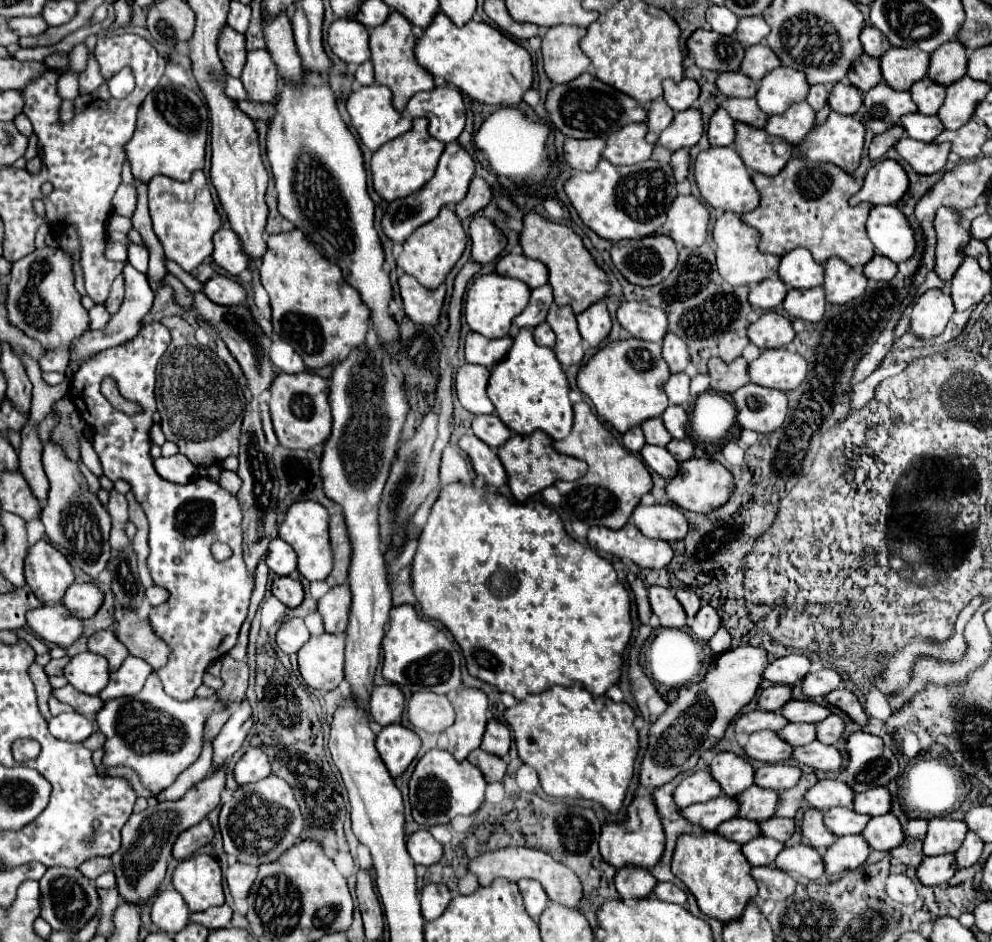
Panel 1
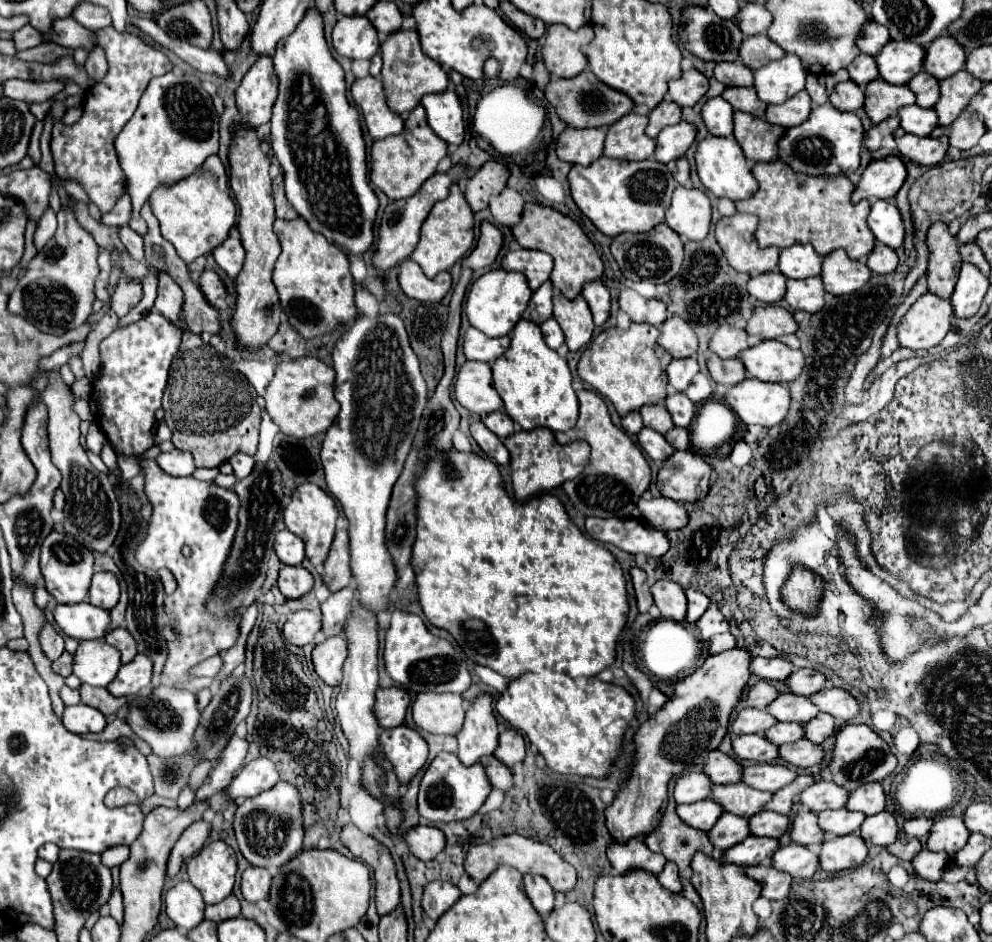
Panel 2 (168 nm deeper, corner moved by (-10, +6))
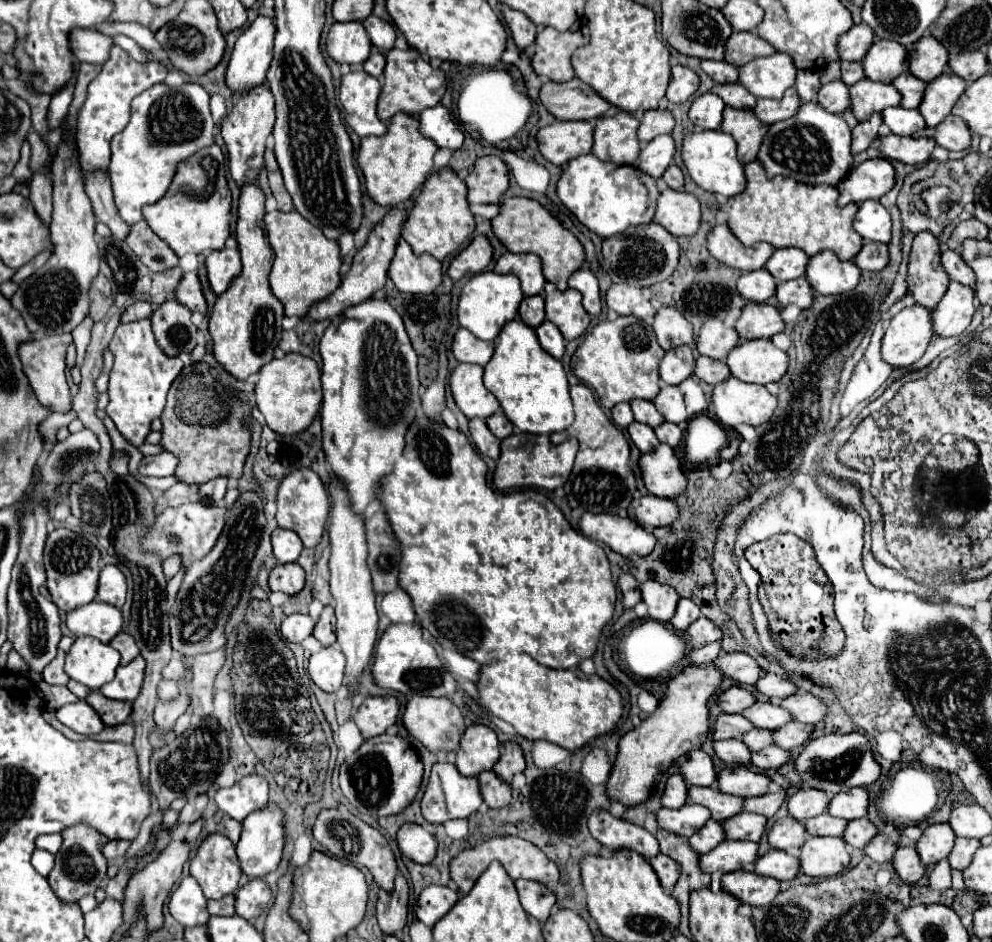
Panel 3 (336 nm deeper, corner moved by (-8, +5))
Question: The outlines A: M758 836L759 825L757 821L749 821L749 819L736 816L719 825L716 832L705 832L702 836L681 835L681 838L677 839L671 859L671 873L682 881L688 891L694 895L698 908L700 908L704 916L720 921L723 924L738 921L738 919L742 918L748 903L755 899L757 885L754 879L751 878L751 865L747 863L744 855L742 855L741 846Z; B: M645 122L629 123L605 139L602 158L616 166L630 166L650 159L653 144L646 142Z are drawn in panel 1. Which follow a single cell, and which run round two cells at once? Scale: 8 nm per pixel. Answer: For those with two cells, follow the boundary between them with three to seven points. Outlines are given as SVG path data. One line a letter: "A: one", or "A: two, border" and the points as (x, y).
A: two, border (714, 832), (723, 838), (733, 840), (740, 846)
B: one

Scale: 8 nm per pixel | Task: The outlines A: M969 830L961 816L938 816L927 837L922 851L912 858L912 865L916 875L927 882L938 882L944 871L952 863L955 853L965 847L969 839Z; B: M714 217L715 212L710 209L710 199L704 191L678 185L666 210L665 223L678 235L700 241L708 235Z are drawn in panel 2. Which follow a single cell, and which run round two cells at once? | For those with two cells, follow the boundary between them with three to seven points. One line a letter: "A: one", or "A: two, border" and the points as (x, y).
A: two, border (924, 847), (933, 851), (945, 851), (951, 857)
B: one

